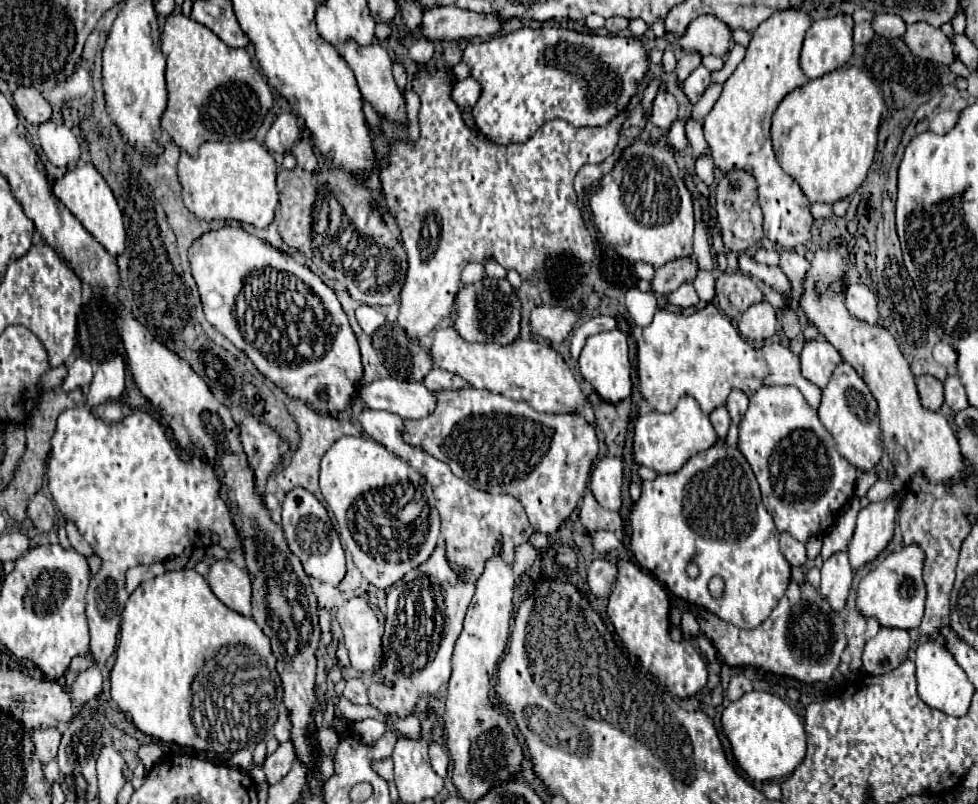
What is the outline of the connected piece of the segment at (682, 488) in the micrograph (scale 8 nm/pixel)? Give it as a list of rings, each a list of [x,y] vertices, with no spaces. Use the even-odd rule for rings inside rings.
[[[712,445],[688,459],[680,471],[658,475],[654,481],[642,481],[642,495],[628,515],[628,529],[630,549],[636,561],[662,581],[666,589],[740,629],[758,627],[774,611],[790,583],[790,563],[780,551],[780,533],[762,505],[756,477],[738,447]],[[688,563],[700,567],[696,579],[688,577]],[[712,577],[724,579],[724,593],[718,599],[708,591],[708,581]]]

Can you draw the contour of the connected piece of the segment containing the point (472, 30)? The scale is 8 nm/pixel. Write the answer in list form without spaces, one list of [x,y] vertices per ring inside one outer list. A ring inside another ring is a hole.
[[[456,5],[436,7],[424,13],[422,29],[428,39],[468,39],[492,37],[502,29],[504,19],[494,13],[476,13]]]

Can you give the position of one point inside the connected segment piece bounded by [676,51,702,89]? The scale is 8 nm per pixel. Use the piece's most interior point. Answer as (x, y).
(690, 61)

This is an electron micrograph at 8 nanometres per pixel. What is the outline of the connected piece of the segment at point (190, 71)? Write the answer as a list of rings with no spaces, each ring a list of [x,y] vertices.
[[[172,13],[162,29],[166,55],[168,105],[160,127],[192,159],[206,141],[240,141],[256,137],[264,115],[272,107],[272,91],[264,75],[252,65],[246,49],[230,49],[206,25]]]

